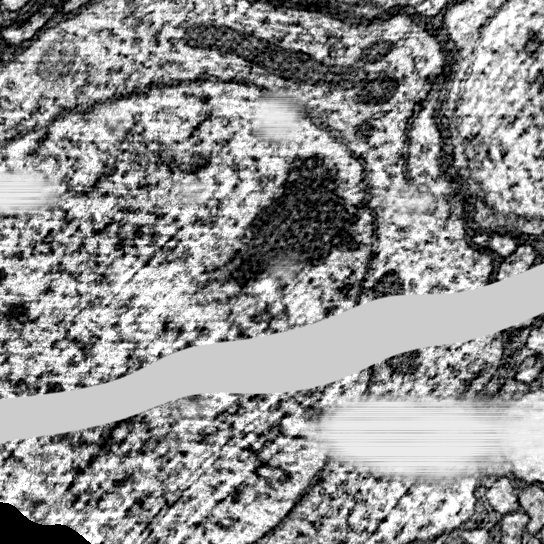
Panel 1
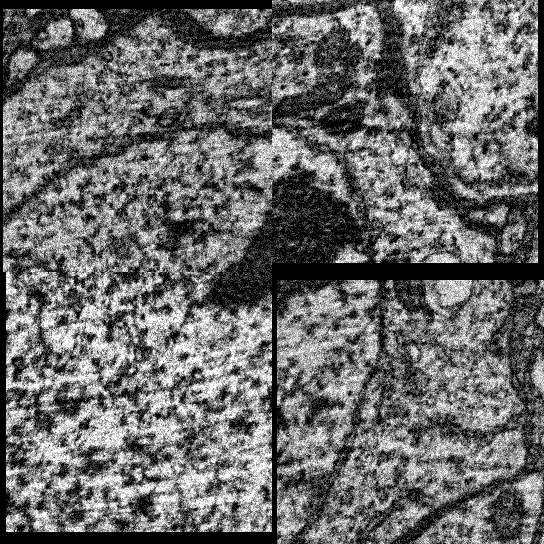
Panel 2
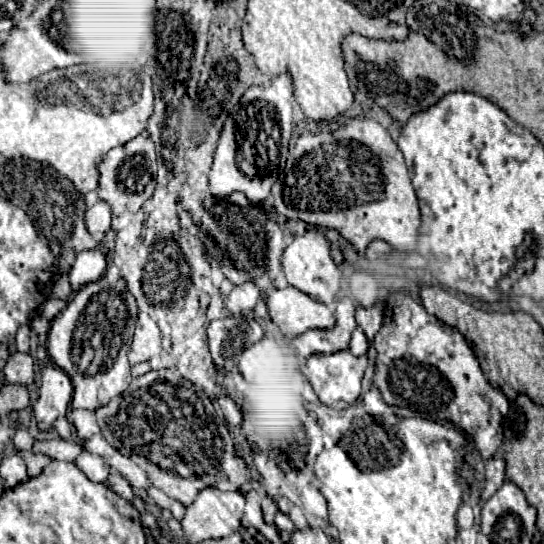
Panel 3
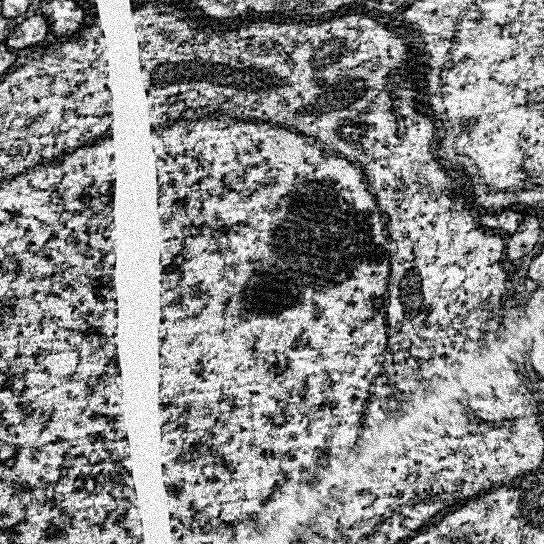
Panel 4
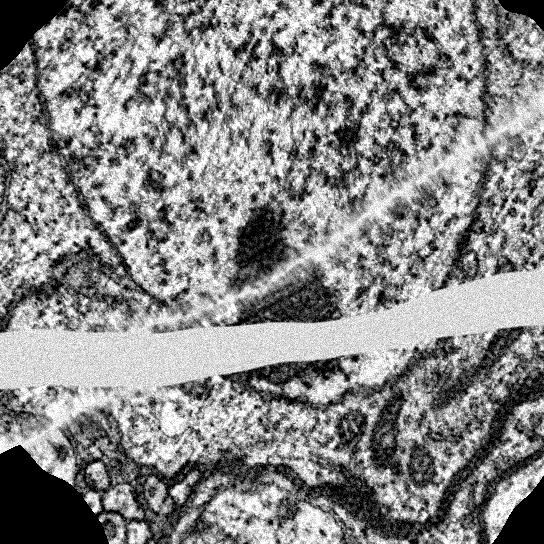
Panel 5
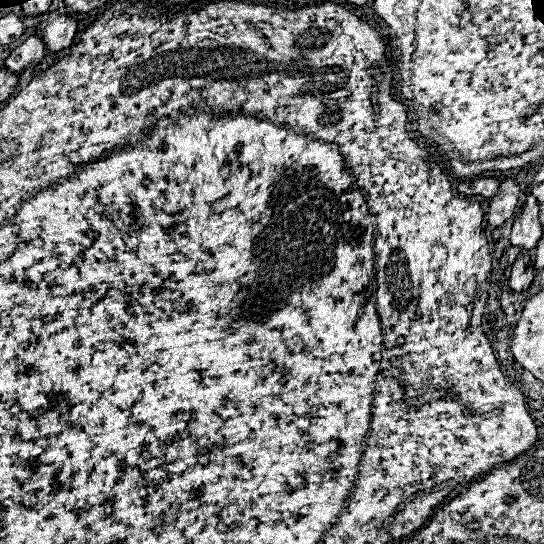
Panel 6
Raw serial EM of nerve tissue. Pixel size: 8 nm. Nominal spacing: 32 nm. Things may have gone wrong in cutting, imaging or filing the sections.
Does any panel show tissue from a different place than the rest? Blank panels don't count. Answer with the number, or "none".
3

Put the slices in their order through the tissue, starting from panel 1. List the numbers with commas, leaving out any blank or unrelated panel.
1, 6, 4, 5, 2

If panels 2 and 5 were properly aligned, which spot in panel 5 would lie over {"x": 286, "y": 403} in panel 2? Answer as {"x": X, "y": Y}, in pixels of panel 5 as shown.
{"x": 159, "y": 202}

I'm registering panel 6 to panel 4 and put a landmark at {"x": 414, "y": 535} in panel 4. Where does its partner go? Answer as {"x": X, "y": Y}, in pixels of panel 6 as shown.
{"x": 428, "y": 523}

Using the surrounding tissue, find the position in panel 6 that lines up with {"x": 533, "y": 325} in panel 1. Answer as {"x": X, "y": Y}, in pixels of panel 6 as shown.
{"x": 514, "y": 216}

